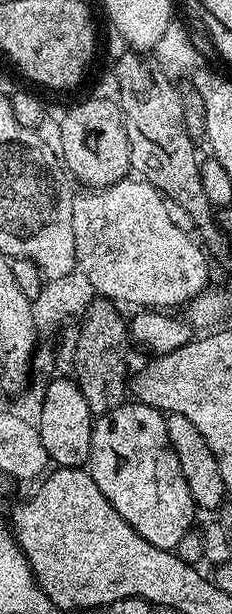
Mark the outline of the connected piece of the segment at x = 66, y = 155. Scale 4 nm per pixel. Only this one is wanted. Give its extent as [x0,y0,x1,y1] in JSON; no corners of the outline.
[60,97,131,189]

